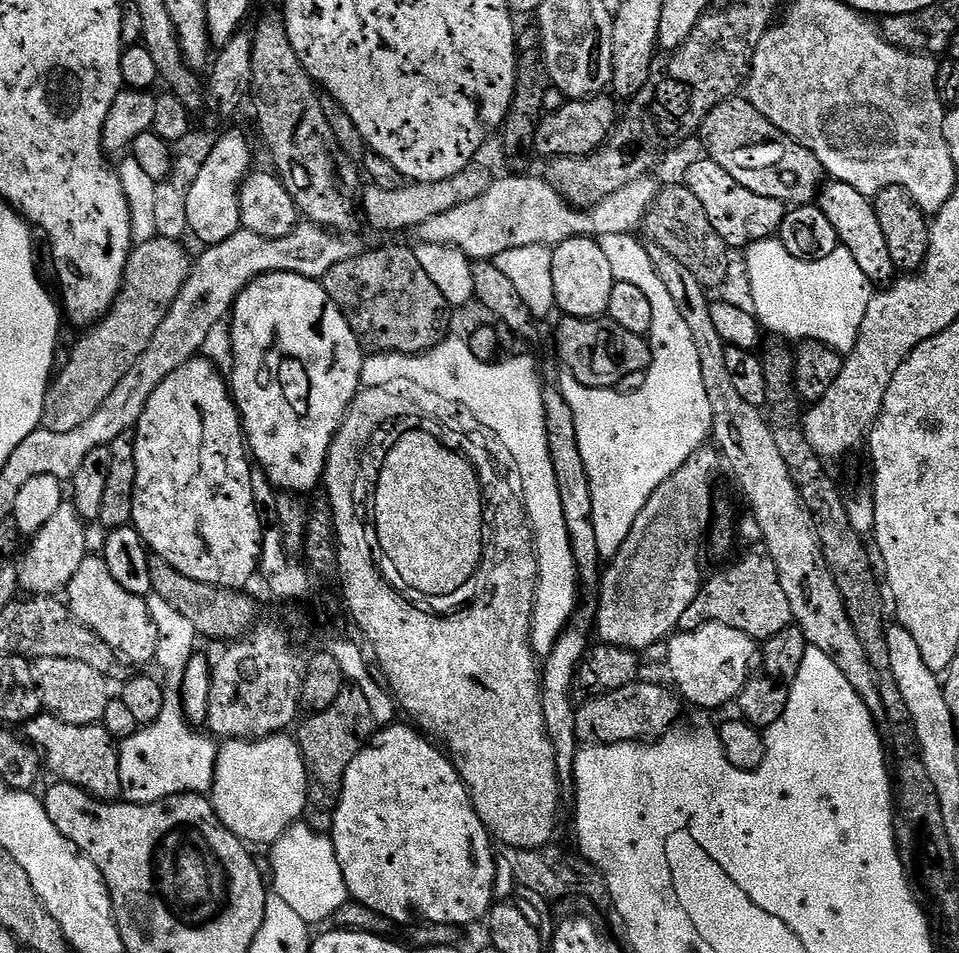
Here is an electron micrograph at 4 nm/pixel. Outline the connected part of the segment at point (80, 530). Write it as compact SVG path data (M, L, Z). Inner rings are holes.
M65 502L58 506L57 512L46 521L46 526L38 530L36 535L27 541L18 560L18 584L25 593L37 596L56 594L67 589L70 578L74 578L74 570L82 566L84 557L89 551L88 540L84 537L84 524L75 503Z

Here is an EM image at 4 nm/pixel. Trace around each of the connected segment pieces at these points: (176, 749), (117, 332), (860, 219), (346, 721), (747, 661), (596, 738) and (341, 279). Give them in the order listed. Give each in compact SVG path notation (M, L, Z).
M151 595L147 597L147 602L148 613L156 627L154 664L164 671L163 683L172 690L165 691L162 714L158 714L155 722L137 727L133 736L119 741L120 791L129 804L153 804L183 792L211 793L218 751L217 745L212 745L213 741L203 731L195 732L180 713L182 697L176 689L183 684L186 666L197 651L198 637L194 626L190 626L190 622L182 618L178 610L162 602L162 598Z
M155 235L150 242L142 242L133 247L126 262L120 293L117 294L112 309L104 315L103 320L96 321L81 335L85 336L73 346L64 369L61 372L59 369L58 375L49 383L40 419L43 428L58 434L66 434L66 430L82 426L82 422L86 422L86 418L94 415L102 406L102 402L106 402L106 398L112 393L114 386L118 386L118 382L130 370L130 366L134 366L134 362L146 350L152 332L158 330L162 318L166 318L174 298L178 298L186 278L192 273L193 261L190 256L188 260L188 252L182 245L184 244L180 240Z
M832 180L821 187L818 207L833 224L840 239L840 247L854 254L854 262L858 262L868 281L876 286L893 283L898 270L890 258L890 250L886 247L886 234L882 234L875 203L858 190L854 190L854 186L846 186L840 180Z
M345 686L326 710L311 713L307 718L309 720L299 721L294 739L300 746L309 781L315 787L317 784L324 788L324 792L309 791L306 822L316 832L328 834L332 831L333 809L336 807L340 788L344 785L344 775L350 762L354 762L354 758L366 743L364 727L372 724L372 715L363 694L357 688Z
M707 624L693 632L677 631L667 641L666 647L668 672L676 683L675 691L685 701L688 699L700 708L720 708L731 700L733 703L749 676L753 675L754 661L758 656L757 641L742 634L742 630L721 624Z
M637 682L630 686L622 686L622 690L614 690L596 700L581 703L582 706L576 708L577 741L584 746L595 746L648 742L663 736L675 725L672 723L680 712L681 701L669 692L660 684Z
M388 244L385 248L372 248L354 258L346 258L346 262L338 262L338 266L330 266L330 270L322 278L326 294L338 306L342 318L350 326L361 349L369 353L401 352L407 356L418 356L428 352L445 339L449 331L450 307L438 288L432 284L422 265L418 263L411 247L403 248L400 244Z

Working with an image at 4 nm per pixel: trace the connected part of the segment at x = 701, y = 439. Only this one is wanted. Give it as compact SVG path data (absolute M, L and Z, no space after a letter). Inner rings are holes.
M606 234L599 237L602 254L606 254L607 261L610 262L610 270L614 274L614 278L618 282L630 282L646 286L649 302L649 330L646 333L648 341L648 350L650 359L648 367L643 373L641 389L634 393L620 393L616 388L591 388L590 386L582 386L582 382L578 382L578 378L574 378L574 374L561 371L558 387L562 398L566 400L570 406L570 410L574 416L574 430L578 444L578 454L582 458L582 466L585 467L586 478L590 484L590 502L592 503L592 522L594 524L594 538L598 542L598 554L601 561L607 562L614 558L614 554L618 554L618 550L622 550L622 542L626 542L626 534L630 534L630 530L634 526L634 521L638 519L638 514L642 514L642 506L646 506L646 502L650 502L650 494L654 494L654 490L658 490L658 486L662 486L662 482L666 482L668 476L673 476L691 456L696 453L699 448L705 447L709 443L712 435L712 407L710 400L706 398L706 386L702 383L702 366L698 362L698 348L694 346L694 338L690 335L690 329L686 327L686 322L682 319L682 314L675 305L671 295L666 290L666 286L662 283L662 278L658 278L658 274L654 270L654 264L650 262L648 249L642 243L636 241L637 237L632 234Z

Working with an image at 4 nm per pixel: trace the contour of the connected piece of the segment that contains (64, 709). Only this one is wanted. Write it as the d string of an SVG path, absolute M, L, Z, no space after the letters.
M42 658L31 661L32 680L40 695L40 707L47 715L74 726L100 724L110 699L109 677L98 674L83 662L70 662L70 658Z

